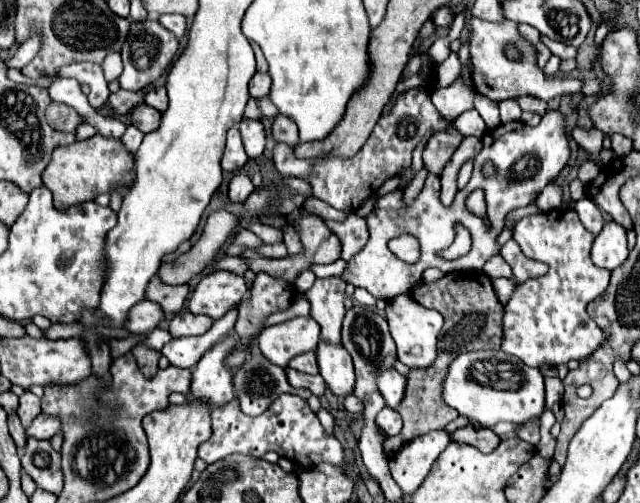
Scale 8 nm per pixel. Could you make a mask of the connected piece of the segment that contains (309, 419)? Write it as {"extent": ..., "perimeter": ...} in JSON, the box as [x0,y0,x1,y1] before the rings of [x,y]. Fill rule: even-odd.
{"extent":[198,393,346,471],"perimeter":[[[284,393],[270,403],[270,407],[258,415],[250,417],[242,413],[238,399],[230,401],[222,409],[212,411],[212,437],[198,449],[198,457],[206,463],[214,463],[232,453],[246,453],[252,457],[264,457],[268,451],[276,451],[280,457],[294,461],[300,469],[310,469],[318,463],[332,463],[338,469],[346,471],[346,455],[342,443],[334,435],[326,435],[322,423],[310,405],[298,397]]]}

